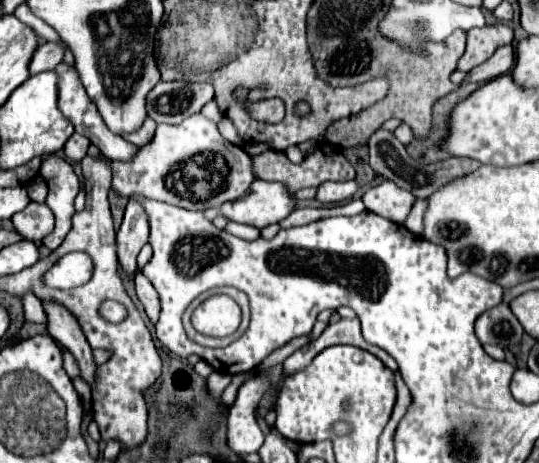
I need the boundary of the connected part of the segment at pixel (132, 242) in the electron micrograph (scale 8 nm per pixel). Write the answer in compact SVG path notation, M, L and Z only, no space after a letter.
M135 197L129 199L125 217L121 223L121 229L117 233L117 259L121 269L133 277L137 271L137 253L147 243L149 235L149 223L145 219L145 211L141 211L141 205L135 201Z

